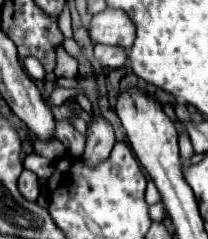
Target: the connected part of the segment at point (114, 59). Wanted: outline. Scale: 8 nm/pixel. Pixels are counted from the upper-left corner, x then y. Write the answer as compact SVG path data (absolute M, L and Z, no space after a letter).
M95 44L93 52L95 52L95 58L101 62L101 66L107 66L107 68L121 68L121 66L127 64L127 52L125 52L125 48Z

